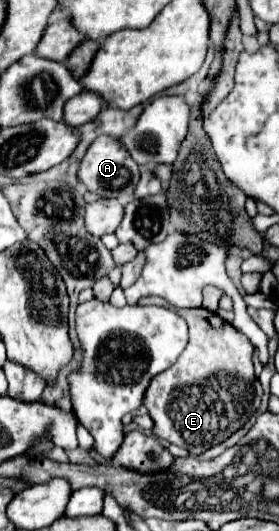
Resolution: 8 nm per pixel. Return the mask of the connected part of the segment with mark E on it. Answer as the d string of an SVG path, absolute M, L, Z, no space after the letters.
M203 307L192 310L176 308L176 314L180 314L188 324L188 334L190 334L188 344L172 368L152 378L150 388L146 390L144 406L148 408L148 414L154 420L152 432L156 438L182 446L192 456L200 456L208 448L224 442L230 434L234 434L248 422L248 418L260 406L262 386L252 368L254 346L242 332L238 332L230 322L222 320L216 312L210 312Z

